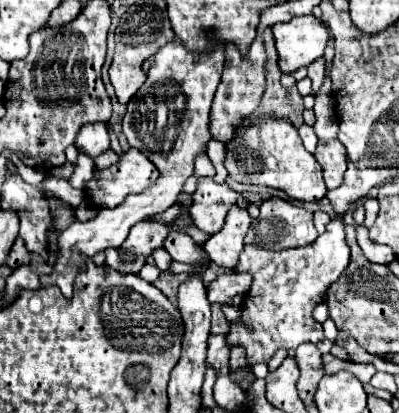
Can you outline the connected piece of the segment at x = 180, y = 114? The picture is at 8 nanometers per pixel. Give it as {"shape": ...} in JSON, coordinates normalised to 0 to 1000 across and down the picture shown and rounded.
{"shape":[[[441,92],[366,145],[361,169],[371,189],[361,208],[316,252],[306,310],[321,334],[321,349],[331,358],[346,358],[361,378],[371,378],[386,392],[386,402],[401,416],[401,431],[366,465],[321,475],[301,499],[256,504],[236,533],[175,542],[145,571],[150,625],[140,630],[130,663],[105,668],[105,692],[140,688],[160,717],[175,717],[185,668],[211,649],[216,630],[195,625],[195,615],[236,620],[241,610],[266,605],[276,596],[301,600],[336,542],[371,533],[376,523],[401,518],[441,494],[461,441],[486,421],[491,373],[511,368],[526,339],[521,281],[561,165],[561,121],[561,102],[536,102],[531,121],[476,126]]]}

